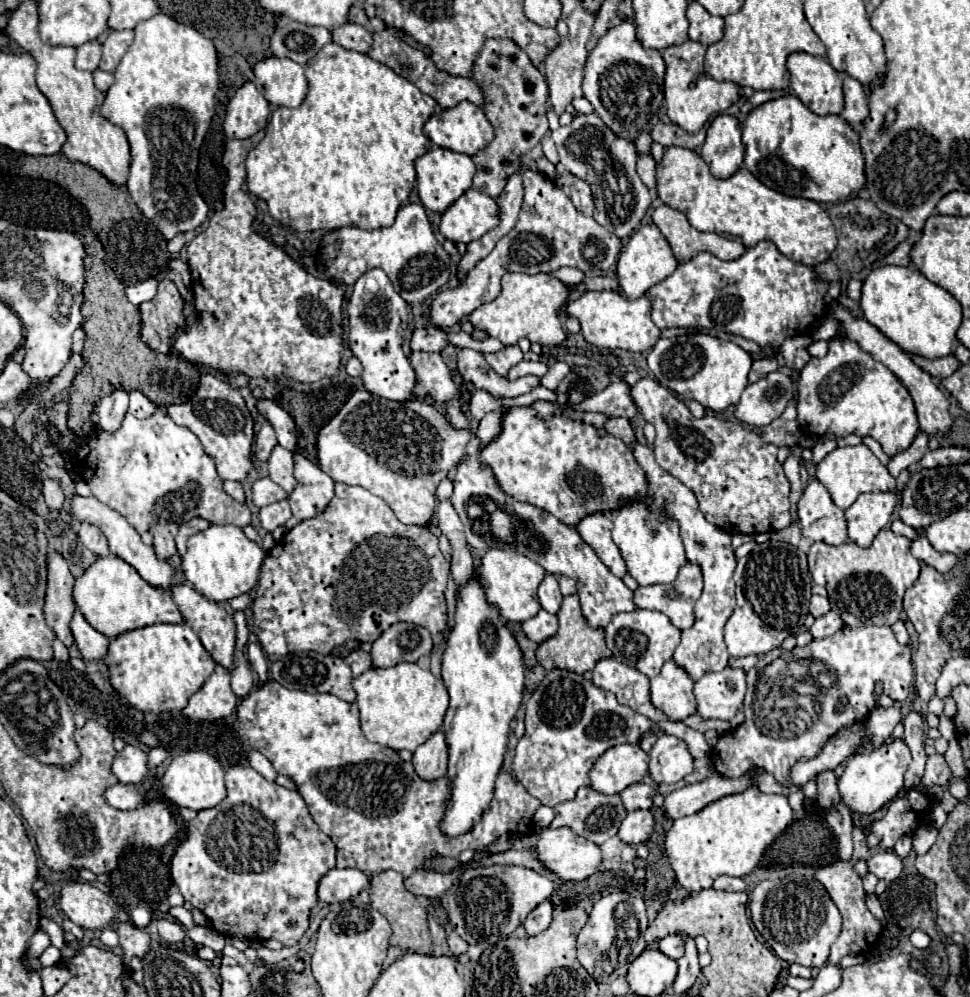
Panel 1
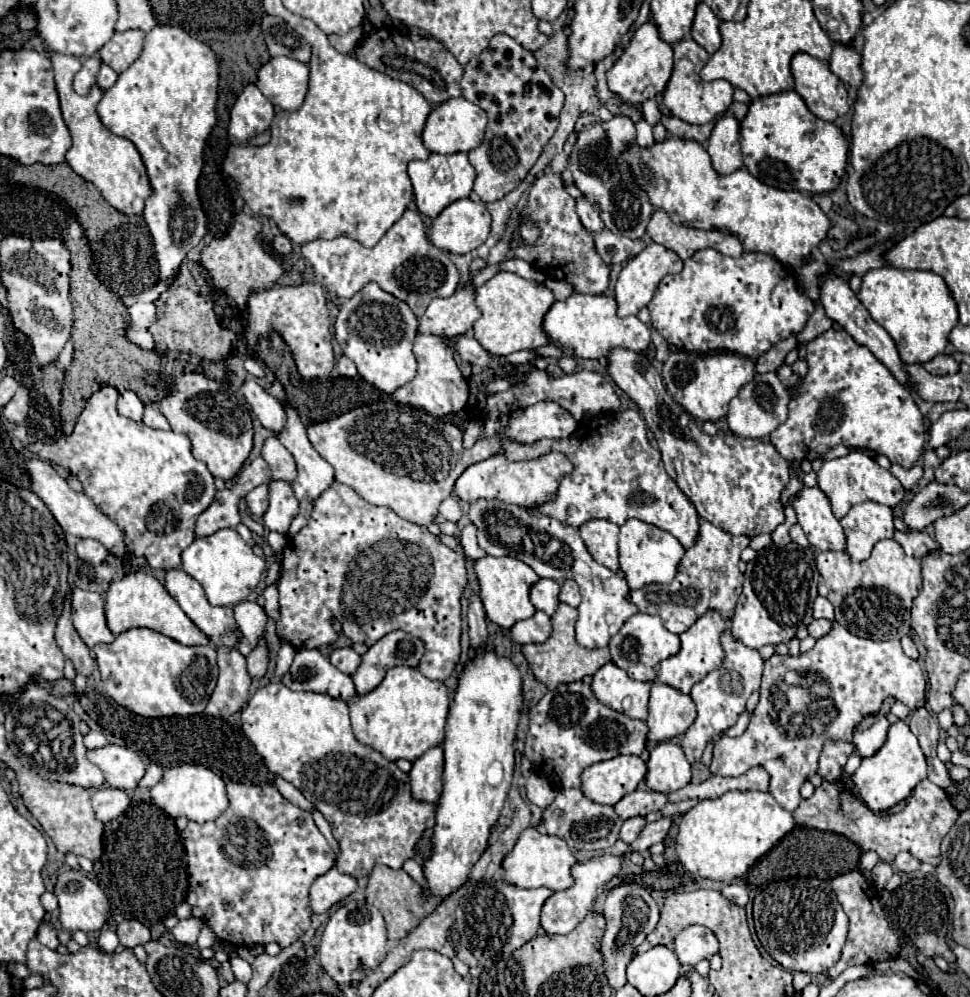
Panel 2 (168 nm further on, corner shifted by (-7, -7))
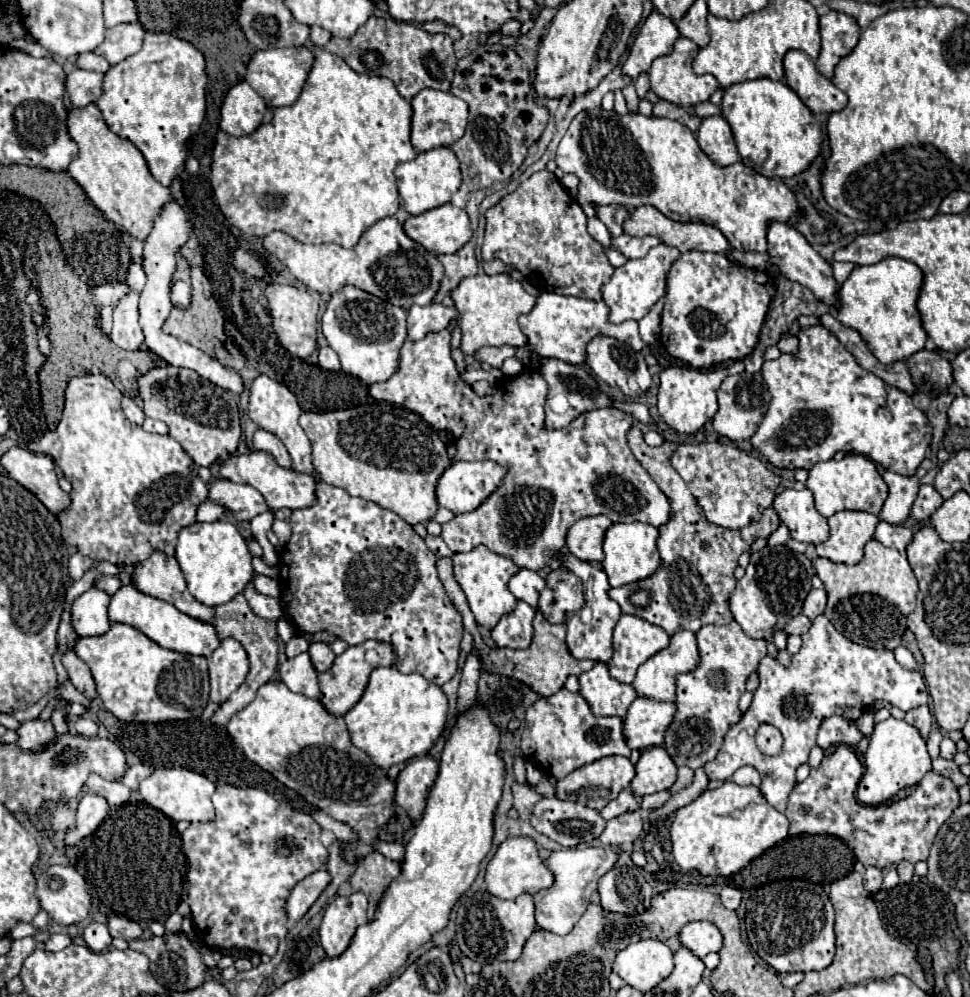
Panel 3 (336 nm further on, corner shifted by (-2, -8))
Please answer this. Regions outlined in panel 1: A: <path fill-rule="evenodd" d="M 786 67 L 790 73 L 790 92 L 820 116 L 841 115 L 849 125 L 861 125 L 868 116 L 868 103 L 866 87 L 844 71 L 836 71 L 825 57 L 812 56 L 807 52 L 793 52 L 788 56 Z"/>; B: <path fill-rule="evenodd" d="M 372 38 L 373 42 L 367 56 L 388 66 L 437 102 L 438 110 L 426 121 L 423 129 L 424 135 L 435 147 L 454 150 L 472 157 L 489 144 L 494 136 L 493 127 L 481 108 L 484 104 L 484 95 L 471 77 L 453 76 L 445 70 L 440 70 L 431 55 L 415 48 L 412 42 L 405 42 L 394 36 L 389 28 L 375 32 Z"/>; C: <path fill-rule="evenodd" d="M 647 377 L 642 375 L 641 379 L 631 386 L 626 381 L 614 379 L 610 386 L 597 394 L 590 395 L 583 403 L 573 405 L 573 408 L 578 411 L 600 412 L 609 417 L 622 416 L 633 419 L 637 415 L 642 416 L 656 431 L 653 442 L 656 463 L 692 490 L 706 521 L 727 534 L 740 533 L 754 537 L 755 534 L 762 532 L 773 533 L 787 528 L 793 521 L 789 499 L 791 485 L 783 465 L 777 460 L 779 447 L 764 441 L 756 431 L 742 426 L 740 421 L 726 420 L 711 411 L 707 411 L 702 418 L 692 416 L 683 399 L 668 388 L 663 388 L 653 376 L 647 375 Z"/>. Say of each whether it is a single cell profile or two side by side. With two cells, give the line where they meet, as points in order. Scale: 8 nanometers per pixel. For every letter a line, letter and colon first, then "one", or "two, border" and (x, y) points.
A: two, border (838, 71), (837, 73), (842, 83), (842, 97), (844, 101), (841, 114)
B: two, border (480, 107), (471, 101), (462, 99), (454, 105), (438, 110)
C: two, border (630, 386), (628, 390), (631, 400), (639, 414)

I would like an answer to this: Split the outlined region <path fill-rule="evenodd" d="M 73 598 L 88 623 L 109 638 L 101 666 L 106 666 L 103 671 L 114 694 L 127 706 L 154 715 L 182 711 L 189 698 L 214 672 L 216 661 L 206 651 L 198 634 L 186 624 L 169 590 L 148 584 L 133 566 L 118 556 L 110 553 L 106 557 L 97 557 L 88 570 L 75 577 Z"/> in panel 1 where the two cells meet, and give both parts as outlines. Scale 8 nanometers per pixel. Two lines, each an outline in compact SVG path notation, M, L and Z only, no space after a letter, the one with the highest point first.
M112 553L97 557L88 570L75 577L73 598L88 623L109 639L150 624L185 621L169 590L148 584L133 566Z
M184 621L182 624L150 624L109 639L101 666L106 666L103 668L105 677L124 704L158 715L182 711L189 698L214 672L216 664L198 634Z

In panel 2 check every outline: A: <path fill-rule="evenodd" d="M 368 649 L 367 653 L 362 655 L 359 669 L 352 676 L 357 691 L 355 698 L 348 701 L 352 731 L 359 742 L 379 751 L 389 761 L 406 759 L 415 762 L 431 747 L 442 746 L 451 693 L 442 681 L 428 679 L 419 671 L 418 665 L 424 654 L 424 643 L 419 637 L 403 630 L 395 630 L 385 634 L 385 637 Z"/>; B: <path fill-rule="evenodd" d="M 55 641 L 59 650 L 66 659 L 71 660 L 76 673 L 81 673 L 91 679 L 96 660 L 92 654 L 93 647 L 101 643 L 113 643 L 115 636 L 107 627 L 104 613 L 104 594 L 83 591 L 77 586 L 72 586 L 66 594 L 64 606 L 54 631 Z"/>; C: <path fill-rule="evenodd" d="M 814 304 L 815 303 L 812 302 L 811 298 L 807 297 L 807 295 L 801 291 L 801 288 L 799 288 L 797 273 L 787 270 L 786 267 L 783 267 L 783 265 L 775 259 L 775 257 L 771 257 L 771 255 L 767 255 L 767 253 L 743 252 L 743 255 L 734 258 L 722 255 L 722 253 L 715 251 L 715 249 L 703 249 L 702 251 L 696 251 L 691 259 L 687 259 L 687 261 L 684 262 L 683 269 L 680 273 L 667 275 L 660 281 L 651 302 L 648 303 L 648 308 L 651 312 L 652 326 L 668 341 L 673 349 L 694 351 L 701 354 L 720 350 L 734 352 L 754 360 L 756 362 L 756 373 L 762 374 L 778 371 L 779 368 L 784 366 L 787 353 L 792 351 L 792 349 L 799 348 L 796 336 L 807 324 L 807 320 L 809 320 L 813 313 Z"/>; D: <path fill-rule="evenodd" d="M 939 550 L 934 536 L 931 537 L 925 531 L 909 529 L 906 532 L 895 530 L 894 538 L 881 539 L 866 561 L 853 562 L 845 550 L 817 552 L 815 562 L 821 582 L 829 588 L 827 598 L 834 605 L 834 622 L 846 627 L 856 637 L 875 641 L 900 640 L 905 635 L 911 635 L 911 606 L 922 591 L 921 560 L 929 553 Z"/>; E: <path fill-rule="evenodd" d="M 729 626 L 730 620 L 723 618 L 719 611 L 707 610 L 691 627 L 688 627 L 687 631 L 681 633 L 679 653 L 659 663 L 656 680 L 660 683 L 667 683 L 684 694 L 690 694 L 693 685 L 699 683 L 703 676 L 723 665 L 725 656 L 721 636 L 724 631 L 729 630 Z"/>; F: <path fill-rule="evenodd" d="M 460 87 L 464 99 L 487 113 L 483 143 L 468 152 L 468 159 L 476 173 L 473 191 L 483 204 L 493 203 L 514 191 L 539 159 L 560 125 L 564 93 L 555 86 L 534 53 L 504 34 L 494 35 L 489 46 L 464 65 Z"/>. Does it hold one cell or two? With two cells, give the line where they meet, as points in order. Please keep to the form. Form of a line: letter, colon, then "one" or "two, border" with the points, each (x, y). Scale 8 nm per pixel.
A: two, border (417, 668), (406, 665), (393, 666), (376, 686), (357, 695)
B: two, border (71, 589), (72, 625), (78, 636), (92, 649)
C: two, border (795, 336), (791, 334), (779, 340), (754, 360)
D: two, border (894, 537), (908, 554), (920, 560)
E: one
F: one

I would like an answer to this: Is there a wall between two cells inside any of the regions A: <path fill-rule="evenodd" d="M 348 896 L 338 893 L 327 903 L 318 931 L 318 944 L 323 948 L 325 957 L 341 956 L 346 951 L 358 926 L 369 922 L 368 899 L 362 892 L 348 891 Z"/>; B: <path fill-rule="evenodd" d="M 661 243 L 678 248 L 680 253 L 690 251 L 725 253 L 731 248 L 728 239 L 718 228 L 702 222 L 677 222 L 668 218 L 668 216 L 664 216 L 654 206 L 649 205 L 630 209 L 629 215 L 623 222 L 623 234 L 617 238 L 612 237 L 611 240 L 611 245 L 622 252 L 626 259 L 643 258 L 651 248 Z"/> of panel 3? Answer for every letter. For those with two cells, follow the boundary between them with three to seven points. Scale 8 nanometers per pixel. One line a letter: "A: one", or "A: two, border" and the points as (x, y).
A: one
B: two, border (623, 233), (635, 236), (655, 235), (662, 242)

